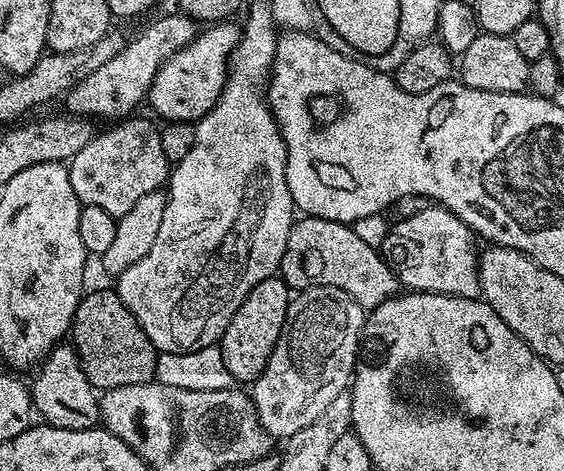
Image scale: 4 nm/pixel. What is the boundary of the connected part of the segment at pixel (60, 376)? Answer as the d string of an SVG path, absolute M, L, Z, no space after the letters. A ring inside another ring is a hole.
M58 345L46 356L45 361L36 367L33 376L33 382L31 381L33 408L44 425L68 430L91 430L101 422L98 391L93 389L91 380L87 380L77 351L72 345Z

